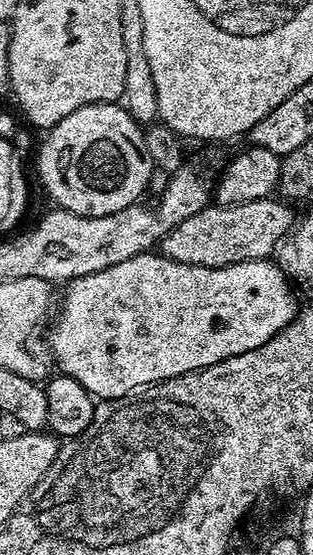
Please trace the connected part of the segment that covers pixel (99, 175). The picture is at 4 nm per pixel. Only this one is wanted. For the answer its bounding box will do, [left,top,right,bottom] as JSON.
[38,103,156,216]

